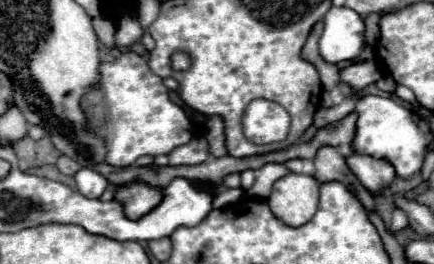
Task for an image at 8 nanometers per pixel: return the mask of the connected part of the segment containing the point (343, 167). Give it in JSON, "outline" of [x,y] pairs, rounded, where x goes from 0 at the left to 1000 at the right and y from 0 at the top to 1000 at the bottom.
{"outline":[[[763,549],[740,557],[740,564],[730,572],[721,617],[726,617],[726,655],[721,655],[721,670],[726,670],[735,693],[781,686],[781,693],[790,693],[813,739],[827,746],[827,761],[832,761],[832,777],[836,777],[841,792],[850,792],[850,799],[864,792],[855,731],[850,731],[841,708],[832,708],[827,678],[804,648],[804,633],[800,633],[800,617],[795,617],[795,595],[790,595],[772,557],[763,557]]]}

